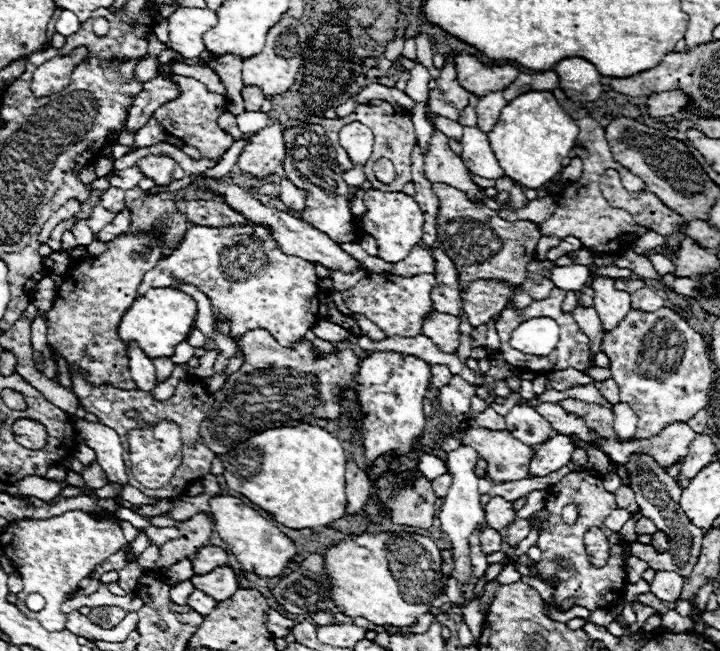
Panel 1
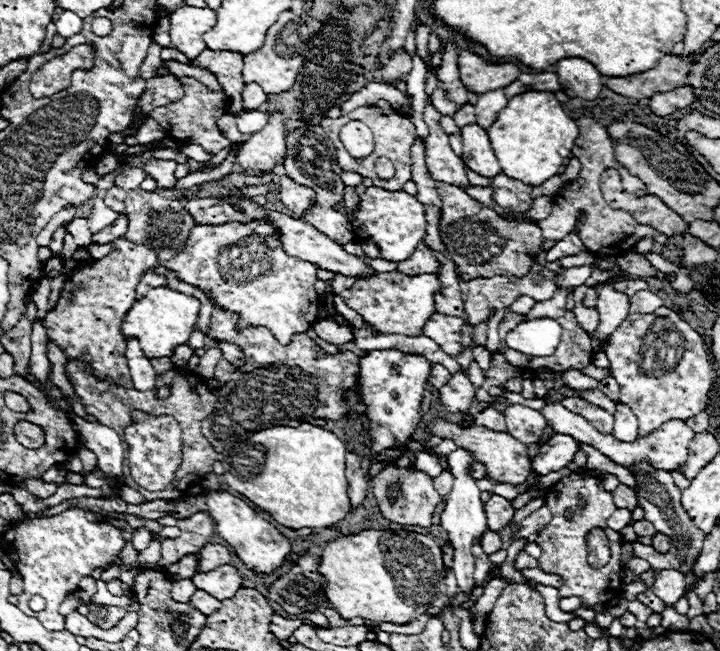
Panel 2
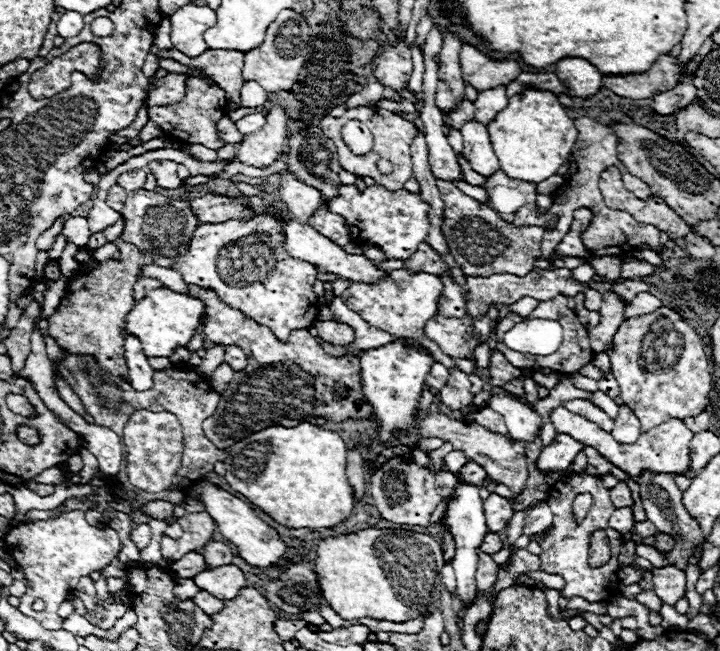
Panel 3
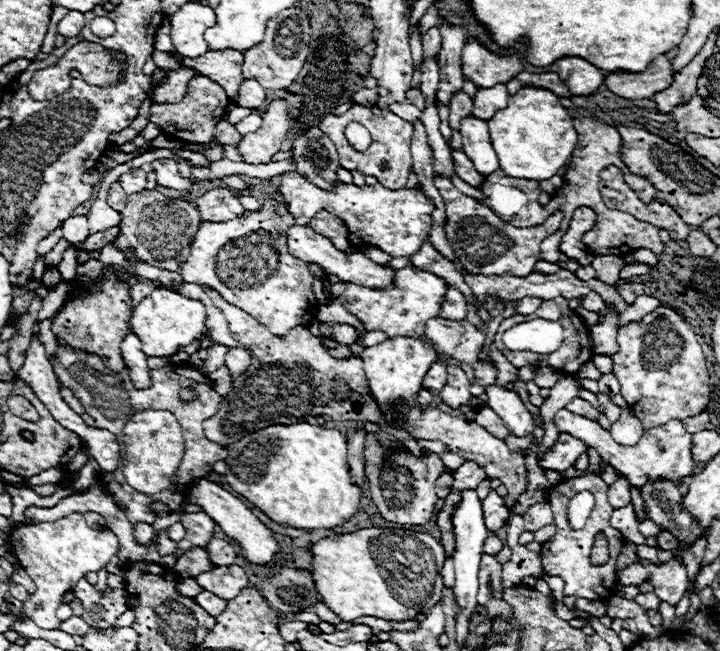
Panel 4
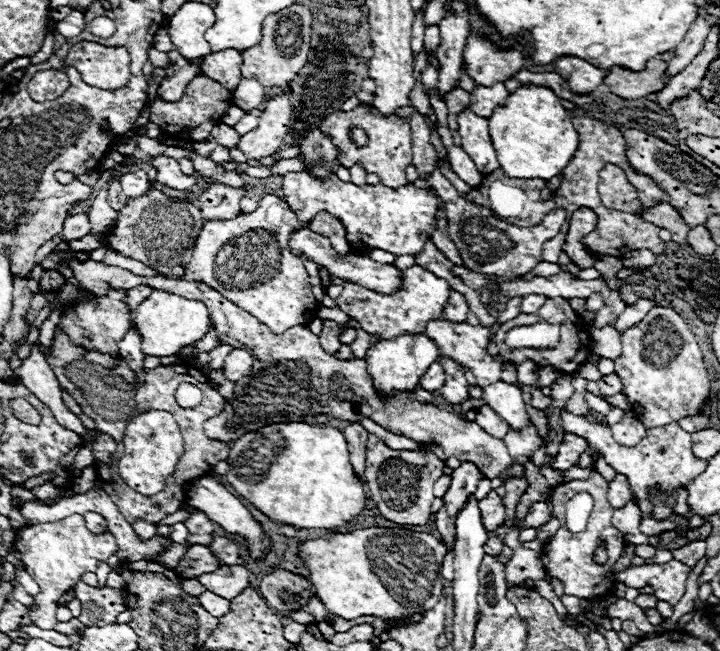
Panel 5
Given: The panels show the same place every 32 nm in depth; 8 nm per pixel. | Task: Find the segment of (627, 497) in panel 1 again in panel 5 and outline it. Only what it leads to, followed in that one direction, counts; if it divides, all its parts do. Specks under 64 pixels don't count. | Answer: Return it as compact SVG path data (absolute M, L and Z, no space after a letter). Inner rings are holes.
M616 474L616 480L608 484L608 502L614 508L620 508L620 506L628 504L630 500L632 500L632 494L630 494L628 480L622 474Z

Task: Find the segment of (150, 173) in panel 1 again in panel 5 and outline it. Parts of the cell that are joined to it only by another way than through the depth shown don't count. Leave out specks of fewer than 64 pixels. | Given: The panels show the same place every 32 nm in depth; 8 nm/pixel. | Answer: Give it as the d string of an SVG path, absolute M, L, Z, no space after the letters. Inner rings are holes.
M166 156L156 158L156 160L152 160L152 166L158 170L156 180L174 190L190 190L198 182L198 178L194 178L194 176L184 176L174 158L166 158Z

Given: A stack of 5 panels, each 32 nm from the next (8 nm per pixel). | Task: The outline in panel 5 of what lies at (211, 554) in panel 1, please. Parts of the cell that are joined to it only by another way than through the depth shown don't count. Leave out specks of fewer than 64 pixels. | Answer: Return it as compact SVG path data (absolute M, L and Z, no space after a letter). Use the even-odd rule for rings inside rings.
M216 536L210 542L210 550L220 560L220 564L236 564L236 560L240 556L238 542L236 540L228 540L228 538L220 538L220 536Z

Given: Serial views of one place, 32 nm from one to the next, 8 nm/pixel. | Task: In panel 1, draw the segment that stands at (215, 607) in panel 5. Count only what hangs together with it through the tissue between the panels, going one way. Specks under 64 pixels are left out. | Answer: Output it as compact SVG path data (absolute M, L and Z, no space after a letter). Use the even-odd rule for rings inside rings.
M194 590L190 596L188 596L188 600L186 600L186 604L188 606L192 606L192 610L196 610L198 614L210 614L212 612L212 608L218 604L214 598L210 598L210 596L206 596L204 592L200 592L200 590Z

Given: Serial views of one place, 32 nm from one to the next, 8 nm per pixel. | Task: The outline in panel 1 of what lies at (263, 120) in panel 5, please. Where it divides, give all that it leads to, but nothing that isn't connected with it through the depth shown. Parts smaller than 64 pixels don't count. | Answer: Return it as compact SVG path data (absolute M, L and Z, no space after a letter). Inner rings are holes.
M272 122L270 126L256 132L238 156L236 164L240 172L258 180L272 176L282 164L286 152L282 134L284 128L280 126L280 122Z

